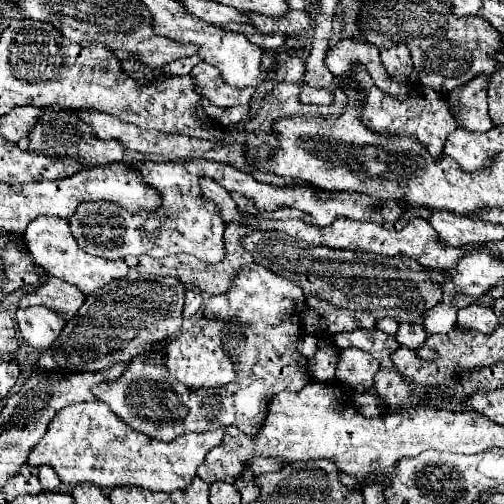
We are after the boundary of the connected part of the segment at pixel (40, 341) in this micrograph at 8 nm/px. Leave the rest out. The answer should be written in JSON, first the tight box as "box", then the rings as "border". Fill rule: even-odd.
{"box":[17,307,65,351],"border":[[[29,307],[17,309],[17,325],[23,339],[39,351],[45,351],[53,345],[57,335],[61,333],[65,321],[45,307]]]}

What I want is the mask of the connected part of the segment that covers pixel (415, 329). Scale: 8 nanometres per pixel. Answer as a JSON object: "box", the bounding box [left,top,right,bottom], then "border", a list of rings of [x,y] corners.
{"box":[395,323,427,347],"border":[[[401,323],[399,325],[399,331],[395,335],[395,339],[405,345],[405,347],[421,347],[423,345],[423,339],[427,337],[427,333],[423,331],[421,325],[411,325],[411,323]]]}

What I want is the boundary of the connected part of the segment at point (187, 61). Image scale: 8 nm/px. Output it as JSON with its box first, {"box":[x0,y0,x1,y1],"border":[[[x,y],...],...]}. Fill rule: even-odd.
{"box":[161,55,201,75],"border":[[[191,55],[191,57],[185,57],[185,59],[177,59],[173,63],[167,63],[161,73],[167,73],[167,75],[187,75],[197,63],[201,63],[201,55]]]}

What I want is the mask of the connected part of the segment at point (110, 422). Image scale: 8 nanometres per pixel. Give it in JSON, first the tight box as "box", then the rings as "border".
{"box":[27,401,223,493],"border":[[[91,401],[61,409],[49,423],[45,439],[41,439],[29,453],[27,463],[29,467],[53,467],[61,483],[71,487],[77,483],[91,483],[101,489],[139,485],[151,491],[171,493],[185,489],[193,481],[195,471],[203,463],[205,455],[209,449],[219,445],[221,439],[223,429],[217,429],[207,433],[185,433],[175,441],[163,443],[133,431],[113,411],[109,411],[107,403]]]}

